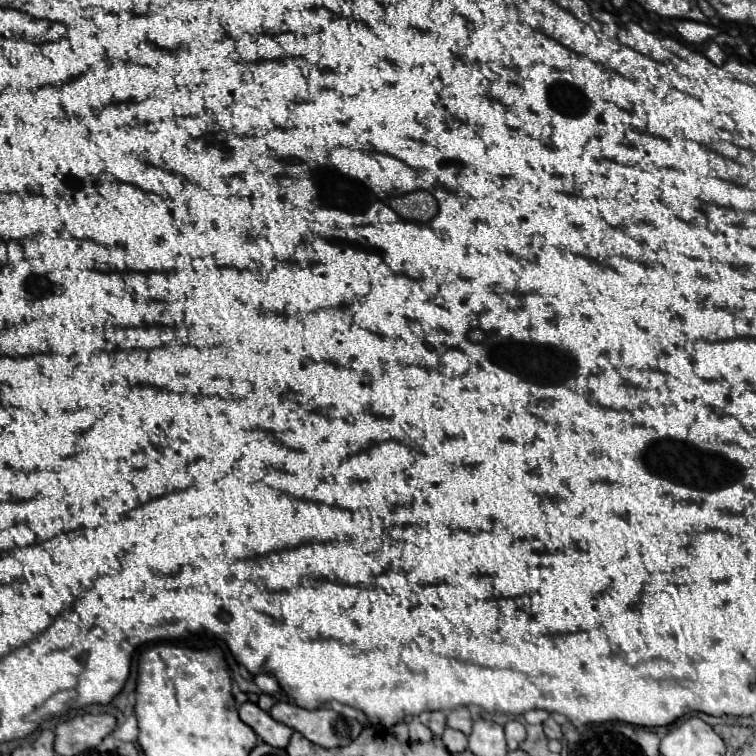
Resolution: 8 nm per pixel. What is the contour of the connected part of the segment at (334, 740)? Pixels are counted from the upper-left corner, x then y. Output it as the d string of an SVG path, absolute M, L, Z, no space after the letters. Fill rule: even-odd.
M280 701L280 703L272 705L270 715L274 721L288 725L290 729L302 733L308 741L312 741L314 745L324 747L324 749L342 747L340 737L344 737L346 739L344 745L348 745L362 731L362 725L358 721L352 721L352 719L348 721L346 717L338 715L336 711L332 711L328 707L308 711L308 709L294 705L294 703ZM336 731L340 737L336 735Z

